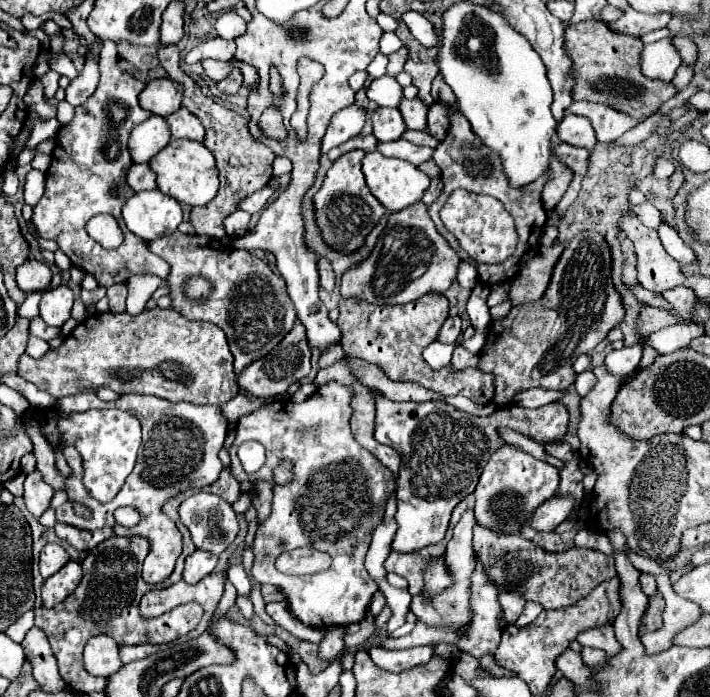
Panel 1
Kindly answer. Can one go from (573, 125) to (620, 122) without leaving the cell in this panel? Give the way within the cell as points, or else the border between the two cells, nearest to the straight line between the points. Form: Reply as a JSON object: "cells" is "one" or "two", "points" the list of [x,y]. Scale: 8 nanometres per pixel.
{"cells":"two","points":[[566,113],[578,114],[579,116],[587,117],[588,121],[591,121],[591,126],[595,131],[598,141]]}

